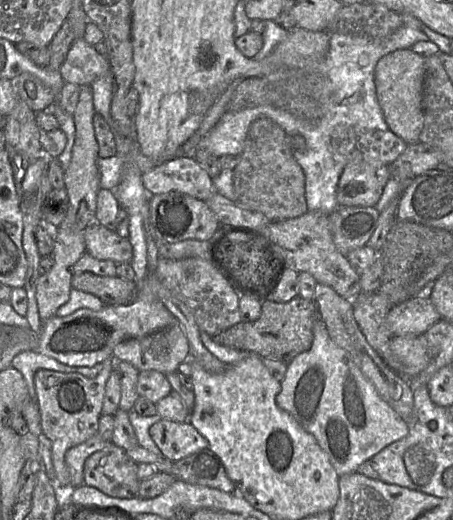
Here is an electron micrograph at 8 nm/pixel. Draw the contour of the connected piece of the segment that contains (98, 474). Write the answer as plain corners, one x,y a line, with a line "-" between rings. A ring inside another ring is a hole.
108,443
104,449
93,453
86,459
83,469
83,483
113,498
133,499
138,497
140,484
137,471
138,464
127,455
125,450

